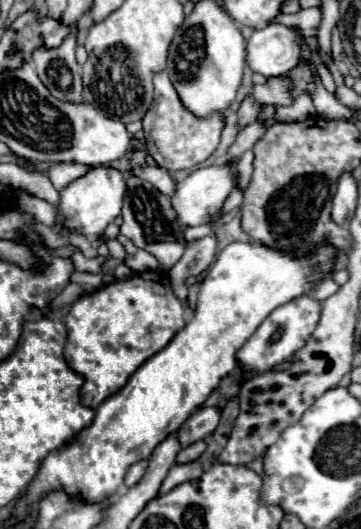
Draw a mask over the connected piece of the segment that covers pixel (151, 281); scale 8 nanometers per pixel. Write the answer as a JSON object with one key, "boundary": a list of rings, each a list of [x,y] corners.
{"boundary":[[[157,270],[115,280],[93,294],[81,296],[65,316],[65,360],[71,370],[85,378],[81,386],[81,404],[97,410],[105,398],[119,392],[129,376],[147,358],[165,348],[185,326],[183,316],[185,304],[175,298],[169,276]]]}

